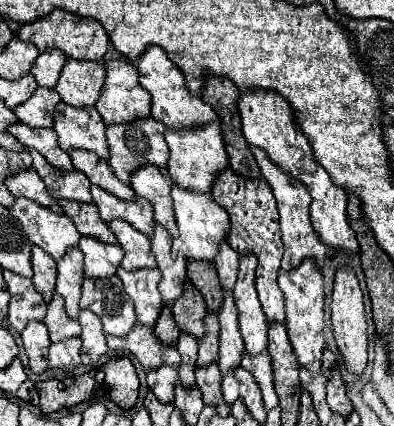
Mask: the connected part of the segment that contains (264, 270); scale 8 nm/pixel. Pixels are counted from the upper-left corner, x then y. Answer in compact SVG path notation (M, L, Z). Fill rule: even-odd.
M225 168L217 174L213 188L211 188L211 196L229 214L229 224L231 224L229 234L227 234L229 246L233 250L237 250L239 254L253 252L259 260L255 284L257 284L259 300L261 300L263 312L267 314L267 320L283 322L285 304L283 304L283 294L277 286L277 272L279 272L279 264L281 264L281 256L283 256L283 242L281 242L281 232L279 232L279 214L275 208L275 196L269 188L269 184L263 178L251 180L251 178L237 174L231 168Z

